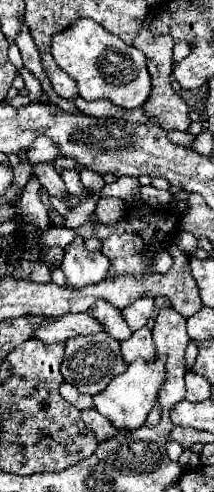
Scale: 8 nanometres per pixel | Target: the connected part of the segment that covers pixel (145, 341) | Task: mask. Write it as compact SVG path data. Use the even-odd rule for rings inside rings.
M142 327L142 329L134 331L132 337L128 337L126 341L120 343L120 353L122 353L122 357L124 357L126 363L132 363L132 361L138 359L138 357L148 359L148 361L154 359L156 347L154 347L150 329L148 329L148 327Z

